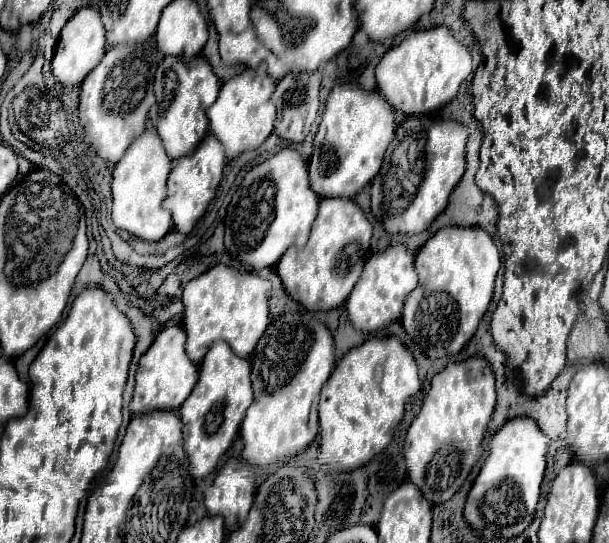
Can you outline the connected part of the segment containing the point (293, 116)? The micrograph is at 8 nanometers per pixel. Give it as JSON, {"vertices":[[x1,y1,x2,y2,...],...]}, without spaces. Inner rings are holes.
{"vertices":[[315,71,315,73,287,73,277,83,277,89,271,97,273,103,277,105,277,119,273,131,275,135,293,143,301,143,309,135,311,125,315,123,319,111,319,81,321,81,321,73]]}

